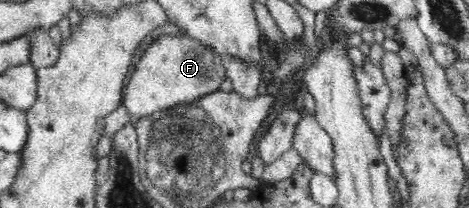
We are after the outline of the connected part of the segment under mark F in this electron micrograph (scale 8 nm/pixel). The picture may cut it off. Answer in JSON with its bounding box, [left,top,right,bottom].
[121,33,226,119]

